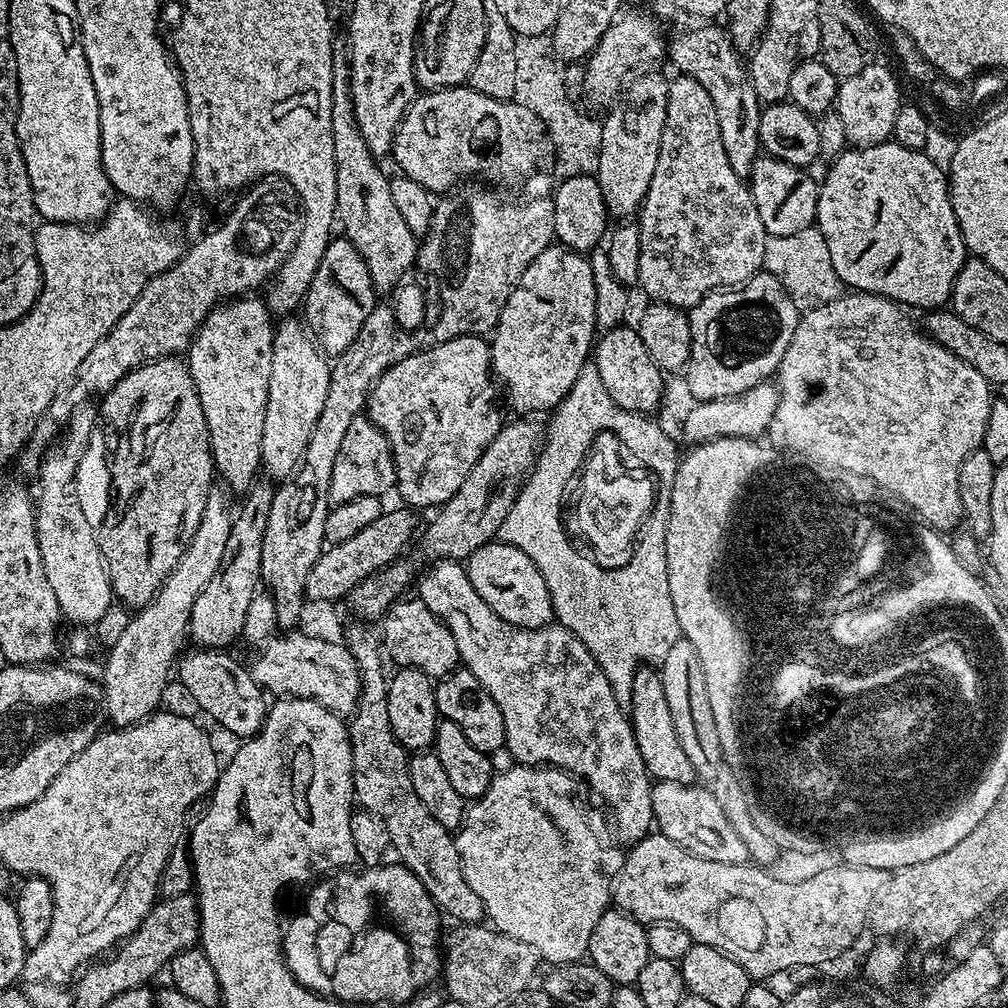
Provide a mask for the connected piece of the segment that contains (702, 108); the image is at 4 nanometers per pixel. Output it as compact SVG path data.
M677 75L675 79L668 85L666 130L662 130L658 166L638 213L642 238L638 278L649 301L690 310L712 292L747 284L750 277L761 271L769 235L762 226L762 218L758 218L751 187L734 174L726 159L722 133L718 131L718 110L714 110L710 94L694 78Z

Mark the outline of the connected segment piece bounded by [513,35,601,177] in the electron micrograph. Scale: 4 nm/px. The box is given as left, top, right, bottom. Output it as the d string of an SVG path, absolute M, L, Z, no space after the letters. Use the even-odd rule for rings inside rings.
M517 35L514 58L517 59L517 70L513 101L542 119L549 143L555 155L556 152L558 154L561 173L568 177L594 176L598 170L598 155L601 153L600 124L580 114L574 106L566 80L560 72L561 65L552 50L551 39L547 35Z

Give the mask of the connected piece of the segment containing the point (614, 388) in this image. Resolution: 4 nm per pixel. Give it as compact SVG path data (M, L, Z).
M621 326L605 331L595 341L594 363L598 374L602 377L602 386L606 386L606 394L610 394L610 398L614 398L614 402L618 402L622 410L652 414L652 411L659 406L660 399L664 396L666 376L660 371L654 358L650 358L635 327Z

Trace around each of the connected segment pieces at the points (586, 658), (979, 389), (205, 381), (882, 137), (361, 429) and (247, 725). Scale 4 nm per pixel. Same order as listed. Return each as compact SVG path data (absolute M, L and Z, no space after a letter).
M442 560L433 563L431 567L432 569L421 580L419 577L418 588L420 584L420 592L418 592L418 599L428 607L430 614L437 616L448 627L450 634L454 634L454 642L458 646L458 654L460 655L463 667L472 672L474 678L478 678L478 682L482 682L482 686L490 694L490 698L494 698L494 702L498 702L498 710L502 710L502 722L506 726L506 752L509 752L516 759L513 761L519 762L524 766L551 766L559 768L579 778L585 785L588 783L605 800L603 803L607 805L610 812L610 807L612 807L613 813L611 812L611 815L613 817L615 817L614 815L617 816L616 820L614 818L615 835L628 846L637 844L640 840L645 840L654 828L654 810L652 809L652 786L654 781L648 775L648 768L642 762L642 754L638 750L638 742L634 738L634 730L632 729L629 713L622 706L618 706L618 698L614 696L614 690L610 686L602 666L598 666L598 662L590 654L588 647L574 633L569 632L567 628L559 626L519 628L502 618L498 618L498 614L494 614L494 610L490 610L490 606L486 606L486 602L482 602L482 598L478 598L474 586L470 586L470 578L463 563L454 560Z
M853 291L851 294L842 295L840 299L818 305L803 313L794 330L794 338L790 338L790 346L786 346L786 354L782 354L782 362L778 369L780 401L766 436L767 439L776 437L782 447L797 451L813 462L820 462L822 466L834 467L872 479L888 496L895 498L901 505L904 503L906 507L913 508L924 519L921 521L927 527L934 528L941 534L948 534L956 530L951 528L961 527L962 524L964 511L962 498L958 498L958 470L962 470L962 462L966 462L971 452L977 452L983 445L986 438L986 424L990 422L994 392L988 380L974 366L968 365L940 344L933 343L919 327L916 329L912 325L911 318L904 312L907 311L901 305L886 296Z
M245 294L221 302L204 319L186 353L188 373L192 375L198 402L202 402L202 414L206 414L208 440L212 444L212 463L219 479L221 476L225 480L223 483L233 493L247 493L257 479L256 472L259 473L262 468L256 461L256 452L262 454L262 425L266 423L266 398L270 386L274 331L274 322L270 319L272 316L265 301L261 297L259 300L256 294Z
M877 62L839 81L834 112L842 118L842 128L846 130L849 145L852 148L869 148L885 143L892 136L901 103L900 84L895 74L883 62Z
M367 415L355 416L350 422L350 430L346 430L346 438L342 438L338 458L334 458L334 474L330 474L329 505L354 502L363 496L383 497L384 492L391 488L393 491L396 487L396 467L384 431L376 428Z
M192 648L185 651L177 661L176 672L188 696L212 719L213 725L220 725L241 738L256 735L264 706L252 696L261 695L262 689L254 682L251 671L236 662L222 650Z

